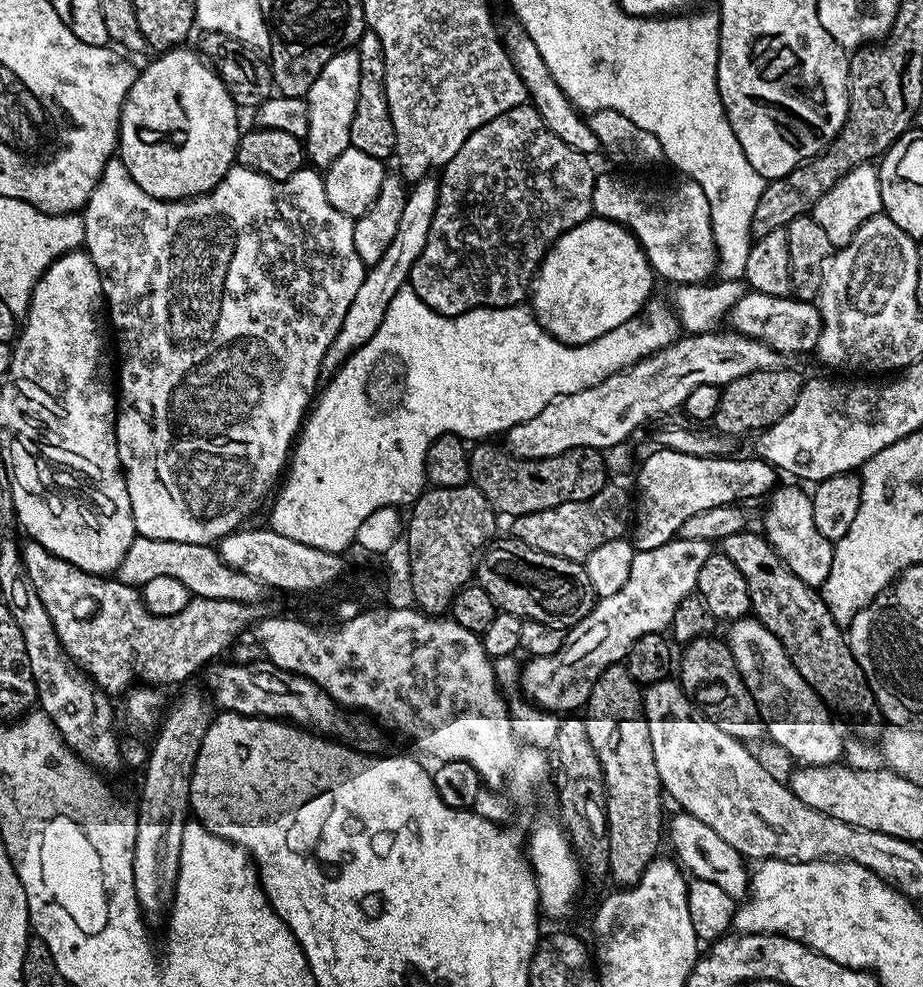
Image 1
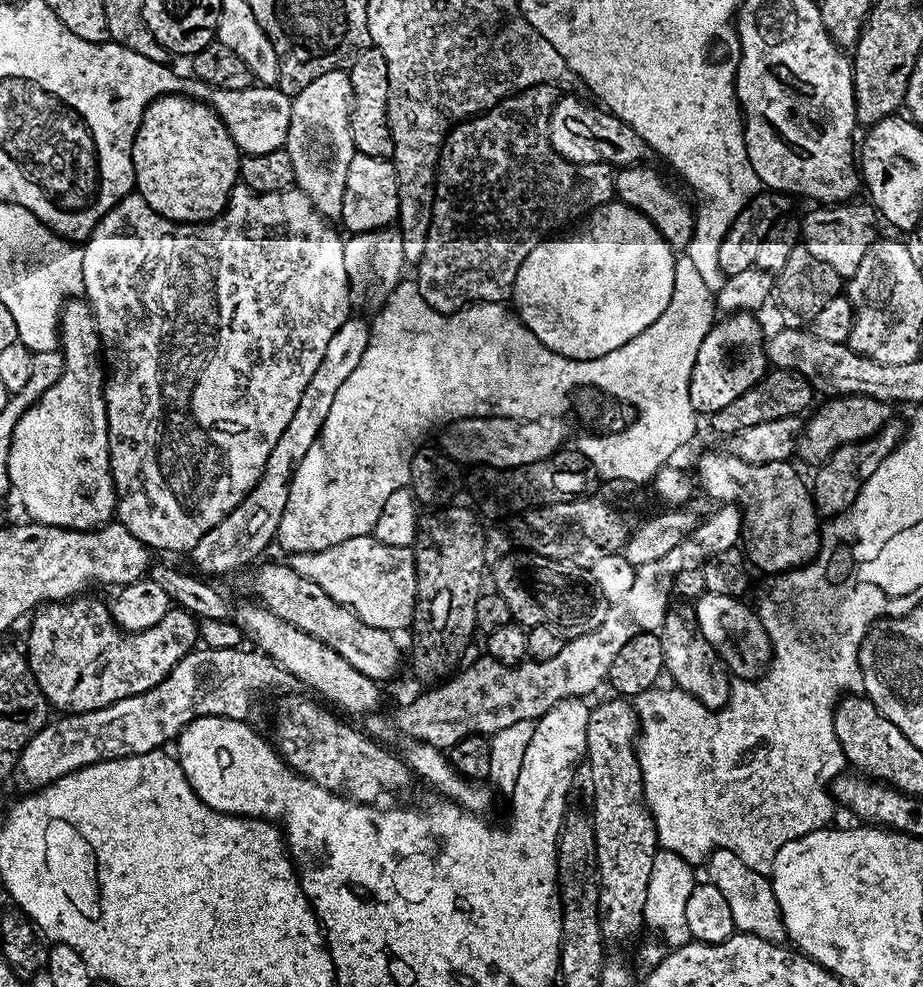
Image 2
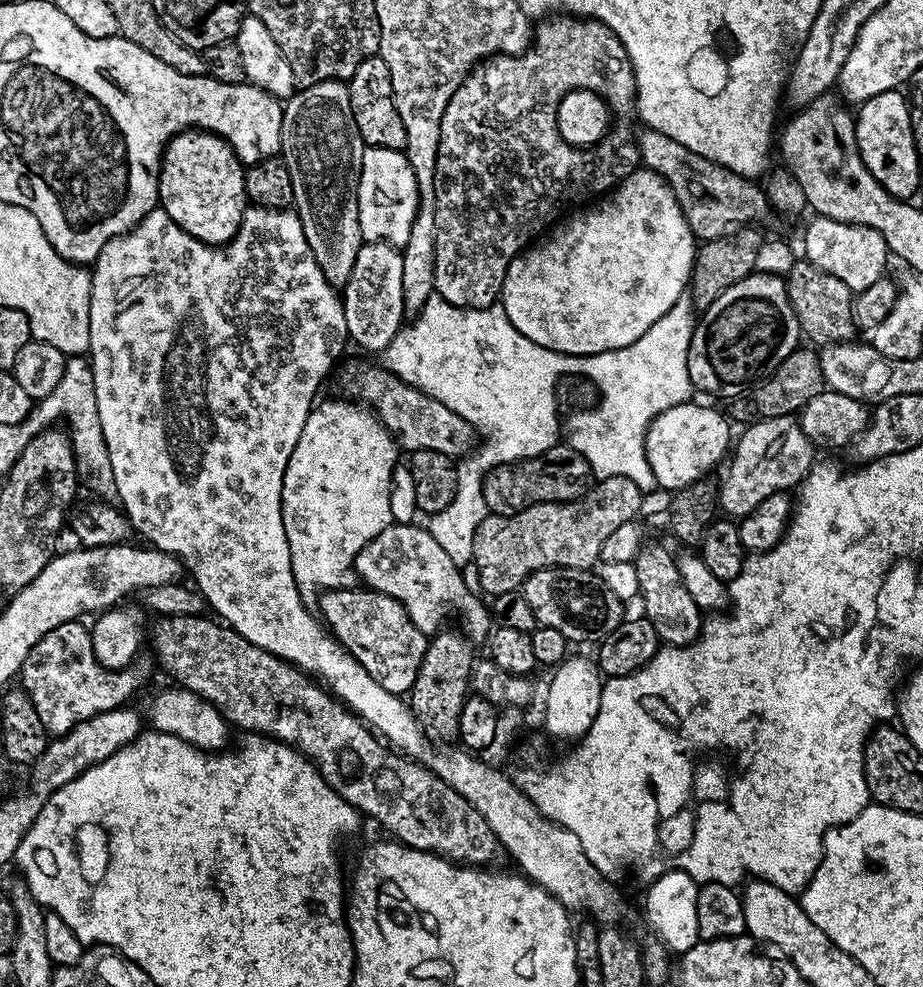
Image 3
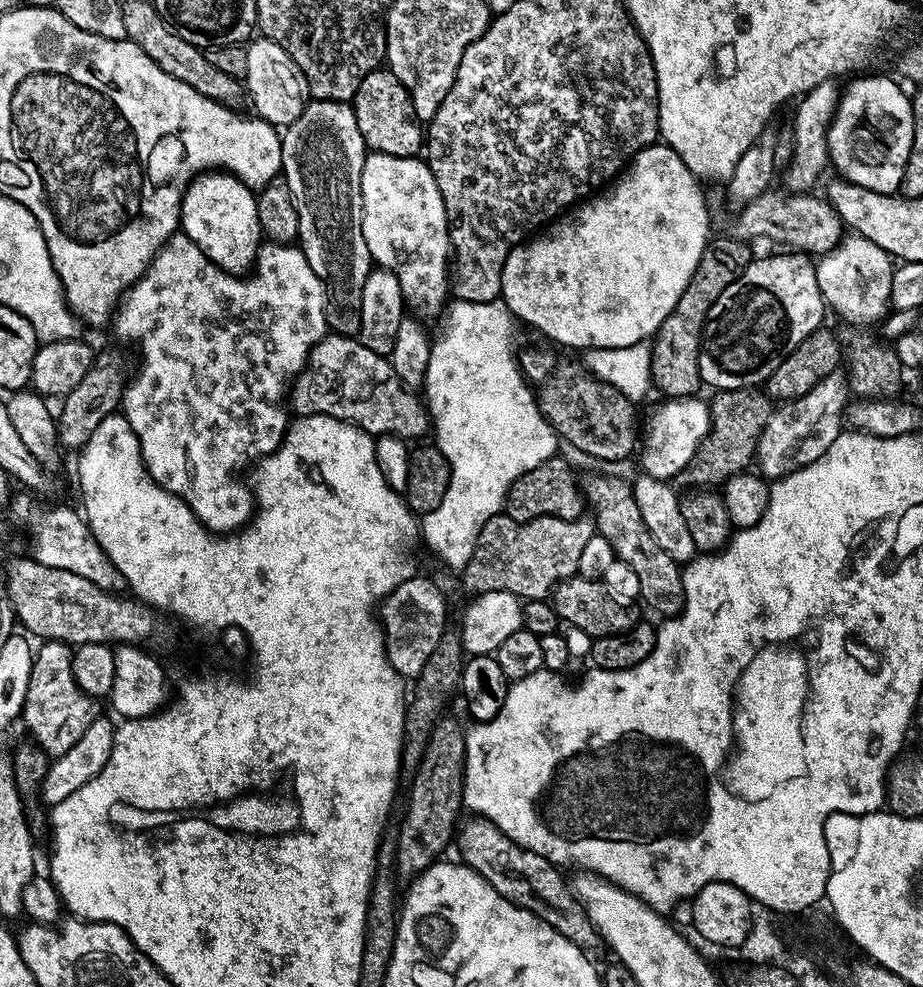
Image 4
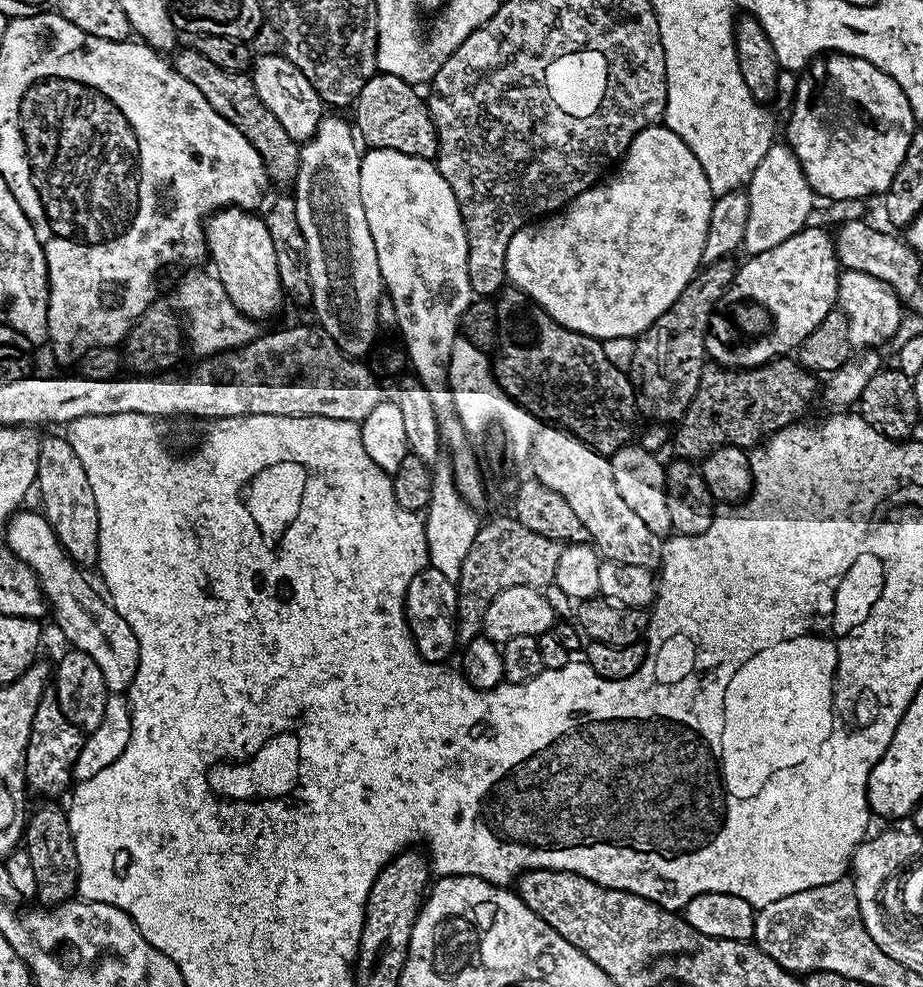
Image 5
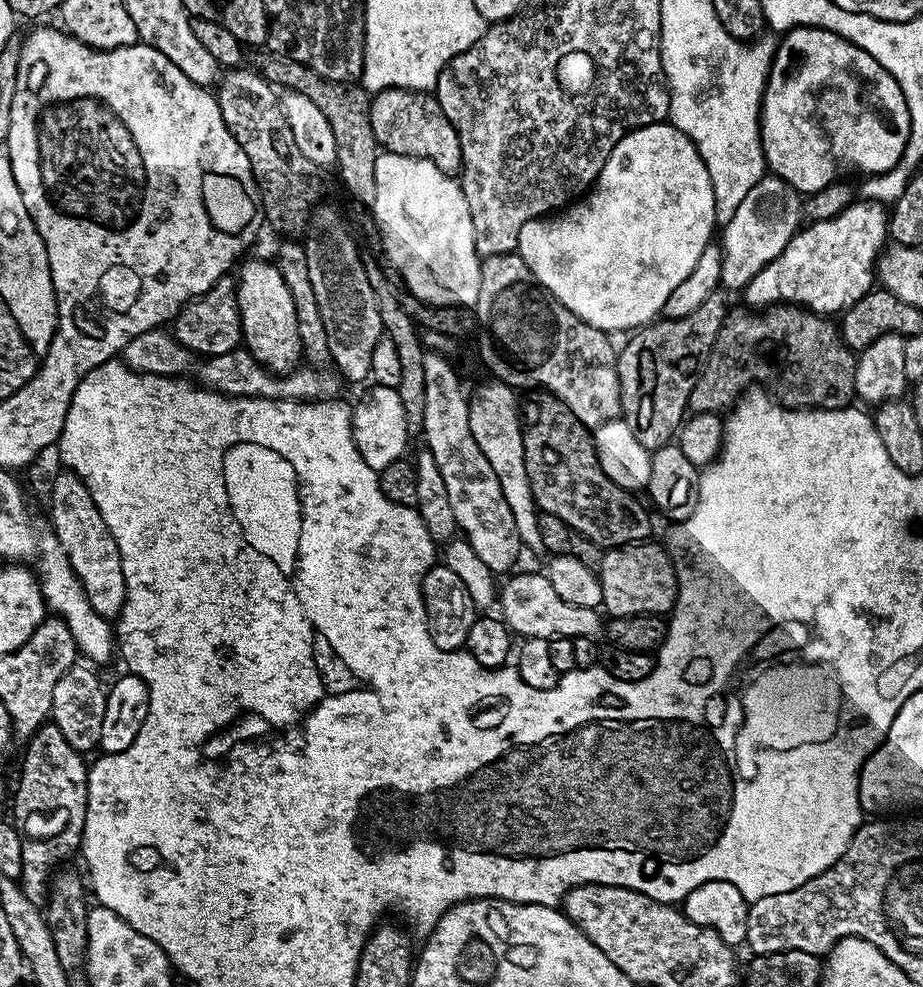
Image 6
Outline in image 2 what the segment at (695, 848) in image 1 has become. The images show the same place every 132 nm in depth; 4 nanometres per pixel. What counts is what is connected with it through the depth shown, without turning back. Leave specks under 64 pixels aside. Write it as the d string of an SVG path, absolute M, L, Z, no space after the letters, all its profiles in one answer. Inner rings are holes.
M715 848L706 861L706 867L708 867L707 883L722 890L726 903L730 905L730 915L734 918L737 933L745 932L773 942L785 939L784 918L780 913L771 879L765 873L746 866L746 862L742 862L738 854L725 848Z

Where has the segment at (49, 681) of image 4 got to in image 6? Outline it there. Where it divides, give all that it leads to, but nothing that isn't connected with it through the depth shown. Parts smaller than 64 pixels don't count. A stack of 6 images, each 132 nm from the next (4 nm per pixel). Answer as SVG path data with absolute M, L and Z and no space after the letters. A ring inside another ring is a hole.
M54 723L41 724L27 744L20 781L16 786L14 784L10 809L16 815L14 827L20 833L22 842L22 870L18 883L28 900L40 902L48 895L54 869L67 861L64 859L75 848L77 851L81 847L88 809L89 765L85 757L76 752L66 738L62 738L62 730L58 730Z

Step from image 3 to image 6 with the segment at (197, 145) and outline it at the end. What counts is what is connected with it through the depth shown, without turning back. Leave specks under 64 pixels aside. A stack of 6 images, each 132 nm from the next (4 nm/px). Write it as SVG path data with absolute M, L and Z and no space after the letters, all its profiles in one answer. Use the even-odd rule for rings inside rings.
M247 260L239 265L240 276L236 280L243 347L268 371L277 374L292 372L301 363L302 349L298 338L298 314L294 310L294 298L290 298L290 286L286 286L275 263Z

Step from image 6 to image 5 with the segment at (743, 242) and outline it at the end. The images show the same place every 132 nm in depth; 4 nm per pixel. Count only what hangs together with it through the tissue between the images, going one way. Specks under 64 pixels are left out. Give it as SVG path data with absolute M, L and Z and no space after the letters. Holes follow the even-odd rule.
M774 142L755 167L748 180L746 193L749 200L748 221L746 222L743 249L749 255L769 252L807 225L807 220L816 202L815 192L798 162L797 156L787 143Z

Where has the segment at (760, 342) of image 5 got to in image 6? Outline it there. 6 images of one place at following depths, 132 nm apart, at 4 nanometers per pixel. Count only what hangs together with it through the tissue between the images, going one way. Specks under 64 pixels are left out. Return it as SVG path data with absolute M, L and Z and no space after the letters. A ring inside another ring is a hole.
M853 202L841 210L837 216L811 221L807 225L809 228L801 227L796 235L790 238L785 249L764 269L759 270L753 280L742 289L745 302L753 304L753 306L748 306L756 310L784 305L799 306L817 314L843 313L844 309L858 302L867 292L873 291L874 273L886 248L884 240L889 239L888 218L889 213L885 205L879 202Z

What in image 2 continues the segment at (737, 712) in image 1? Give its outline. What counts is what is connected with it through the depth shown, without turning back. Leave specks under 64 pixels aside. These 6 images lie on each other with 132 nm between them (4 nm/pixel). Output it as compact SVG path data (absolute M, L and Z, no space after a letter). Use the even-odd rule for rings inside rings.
M688 602L673 603L668 609L658 635L662 642L662 658L667 679L672 679L671 683L675 687L688 692L708 708L724 707L732 695L730 673L716 648L702 634L693 605Z

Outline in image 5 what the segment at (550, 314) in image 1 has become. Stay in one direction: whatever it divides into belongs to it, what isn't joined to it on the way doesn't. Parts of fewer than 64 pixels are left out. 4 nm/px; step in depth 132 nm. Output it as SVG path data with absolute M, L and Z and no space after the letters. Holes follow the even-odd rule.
M667 126L647 128L632 139L611 175L575 196L559 212L516 231L510 246L506 246L507 283L525 292L554 322L571 332L581 332L601 342L639 337L700 271L713 201L706 170L702 170L702 162L698 162L690 146Z

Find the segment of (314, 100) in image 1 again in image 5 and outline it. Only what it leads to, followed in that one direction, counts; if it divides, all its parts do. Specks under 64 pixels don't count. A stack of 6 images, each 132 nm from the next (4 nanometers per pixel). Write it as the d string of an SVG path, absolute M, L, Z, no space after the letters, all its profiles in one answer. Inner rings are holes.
M331 114L323 117L319 124L319 130L310 140L301 145L294 195L296 197L296 209L298 210L298 226L302 226L302 238L306 238L308 269L312 283L311 311L316 311L317 318L315 317L315 319L318 321L319 327L323 328L326 334L330 334L330 338L334 338L334 342L344 353L353 358L364 358L367 357L368 351L370 351L369 353L373 351L372 343L376 340L376 328L378 329L376 311L378 310L378 302L382 299L384 279L378 266L378 250L374 250L374 238L370 238L370 222L366 222L366 210L362 206L362 190L360 189L360 158L362 152L361 149L358 150L356 144L358 145L358 140L349 121L347 123L336 116L331 116Z

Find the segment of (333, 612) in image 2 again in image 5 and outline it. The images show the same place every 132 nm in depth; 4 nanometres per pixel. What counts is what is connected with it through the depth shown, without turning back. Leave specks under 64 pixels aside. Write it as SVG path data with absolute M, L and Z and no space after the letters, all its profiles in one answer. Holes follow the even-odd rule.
M431 567L423 568L410 582L404 599L404 617L408 619L408 629L416 649L420 651L420 657L429 664L443 664L449 658L452 651L455 653L458 648L456 639L456 585L452 583L441 570Z

